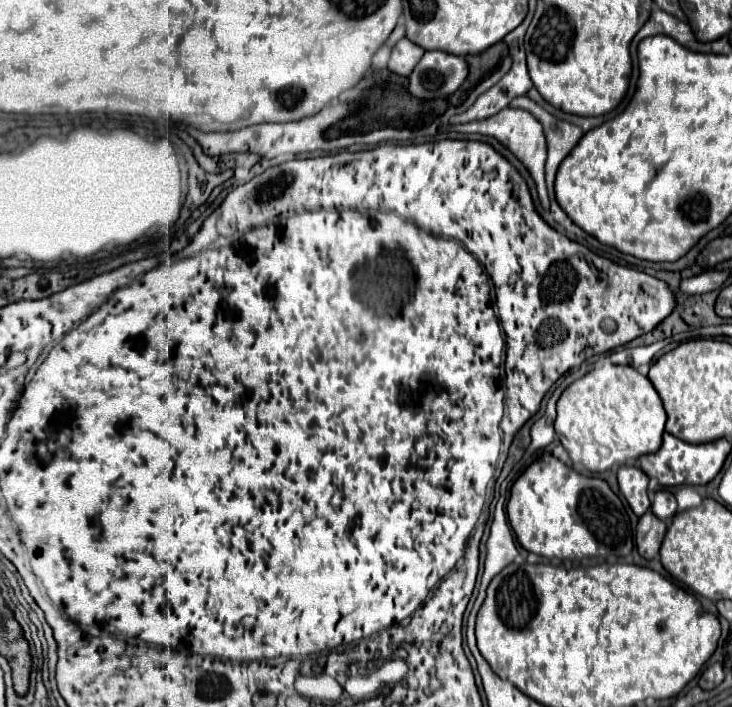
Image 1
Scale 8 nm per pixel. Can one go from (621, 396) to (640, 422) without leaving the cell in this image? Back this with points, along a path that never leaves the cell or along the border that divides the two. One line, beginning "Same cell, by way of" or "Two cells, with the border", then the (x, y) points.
Same cell, by way of (634, 426)

